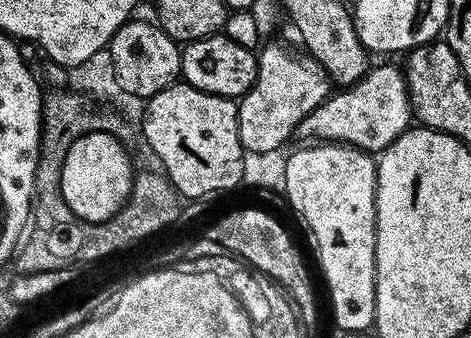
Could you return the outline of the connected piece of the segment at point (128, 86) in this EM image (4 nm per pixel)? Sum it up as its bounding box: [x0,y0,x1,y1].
[111,20,183,100]

